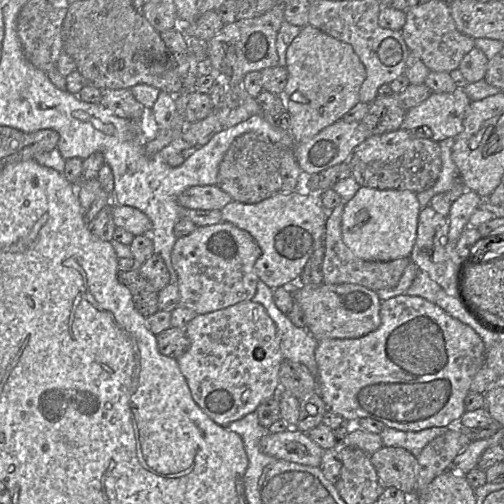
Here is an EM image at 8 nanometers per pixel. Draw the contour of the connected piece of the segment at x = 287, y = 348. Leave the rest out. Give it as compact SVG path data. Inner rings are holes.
M259 280L253 302L259 303L266 309L268 315L275 322L280 349L285 359L305 365L309 371L317 376L317 362L315 350L318 340L306 329L295 326L274 302L274 290Z

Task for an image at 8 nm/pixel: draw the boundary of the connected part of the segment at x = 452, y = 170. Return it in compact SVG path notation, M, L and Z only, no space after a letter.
M449 137L438 143L441 150L442 168L435 184L431 188L416 194L422 208L429 205L434 195L445 193L459 181L458 171L451 156L454 138Z

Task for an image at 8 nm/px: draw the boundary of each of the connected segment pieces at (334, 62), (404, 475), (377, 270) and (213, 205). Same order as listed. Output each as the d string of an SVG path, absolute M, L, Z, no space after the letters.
M306 25L286 52L287 84L281 94L290 115L289 133L294 144L311 139L341 120L359 100L366 70L352 46Z
M383 446L370 455L370 459L385 488L394 487L405 494L415 493L418 476L418 462L417 458L409 451L402 447Z
M342 202L328 213L324 237L325 256L321 266L324 277L323 282L326 284L358 284L373 291L395 287L409 265L410 258L402 257L387 262L376 262L356 257L346 246L342 238L341 221L343 211L344 203Z
M217 185L193 186L186 189L178 198L186 209L221 210L233 199Z

